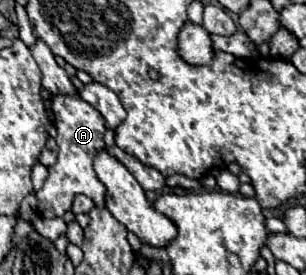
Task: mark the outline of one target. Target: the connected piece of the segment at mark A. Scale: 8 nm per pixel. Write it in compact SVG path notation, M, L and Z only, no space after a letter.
M54 96L52 98L52 112L56 118L56 128L58 128L58 160L54 166L48 170L48 178L44 186L36 192L38 196L38 208L42 208L42 216L54 218L54 216L64 216L72 208L72 200L78 194L84 194L92 198L96 208L106 208L106 188L100 182L100 178L94 172L94 156L106 148L104 144L104 116L96 108L92 108L88 102L84 102L78 96Z

